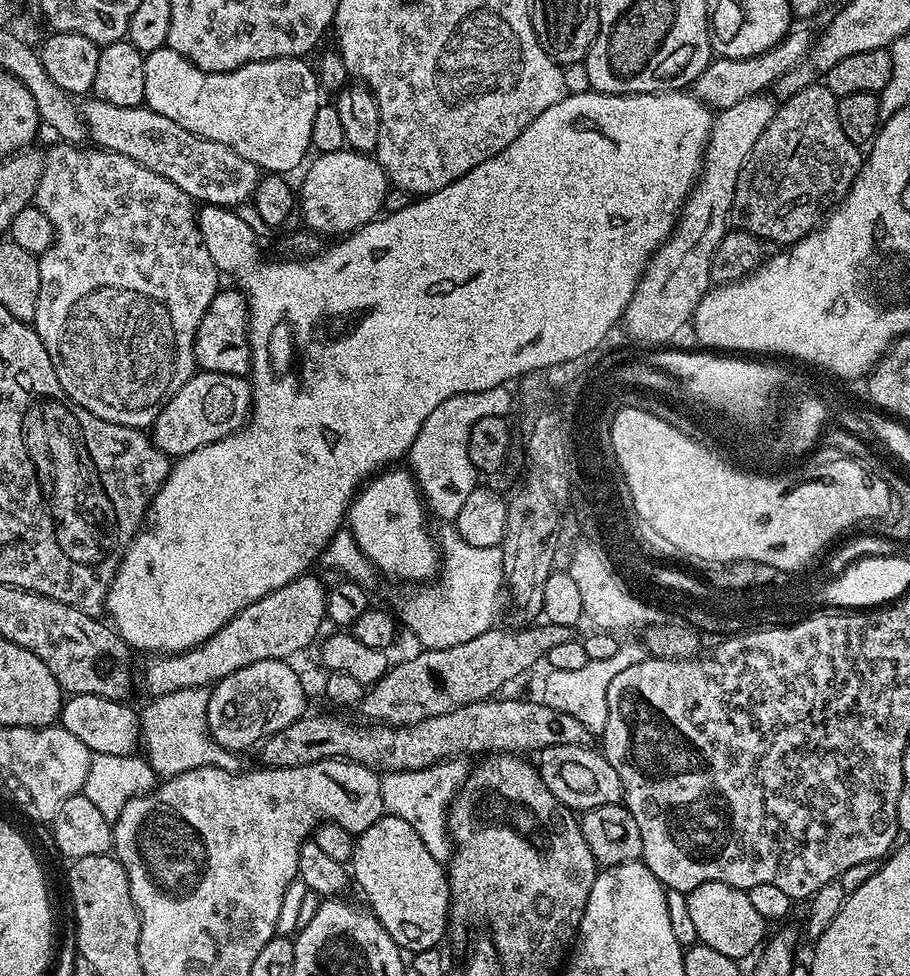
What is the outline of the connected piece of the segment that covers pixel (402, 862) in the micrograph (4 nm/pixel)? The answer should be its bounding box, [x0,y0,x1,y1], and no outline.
[350,814,450,953]

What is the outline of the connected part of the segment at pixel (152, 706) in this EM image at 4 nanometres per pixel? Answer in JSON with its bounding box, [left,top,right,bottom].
[138,687,243,778]

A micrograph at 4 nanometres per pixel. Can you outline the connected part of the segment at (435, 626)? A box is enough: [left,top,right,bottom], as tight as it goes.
[391,522,506,650]

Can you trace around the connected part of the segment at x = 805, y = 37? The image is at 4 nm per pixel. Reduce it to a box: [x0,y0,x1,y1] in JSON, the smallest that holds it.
[694,26,813,110]

